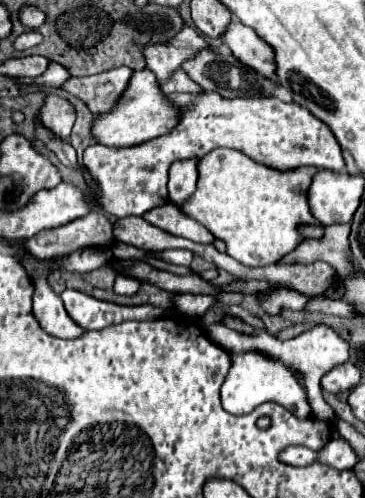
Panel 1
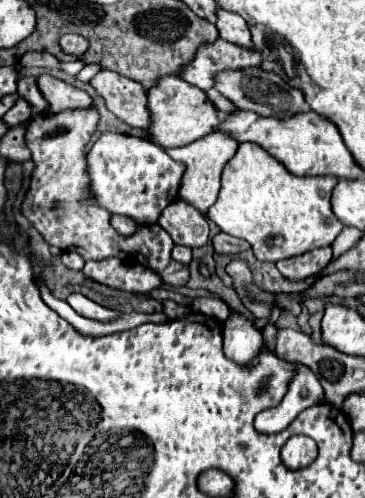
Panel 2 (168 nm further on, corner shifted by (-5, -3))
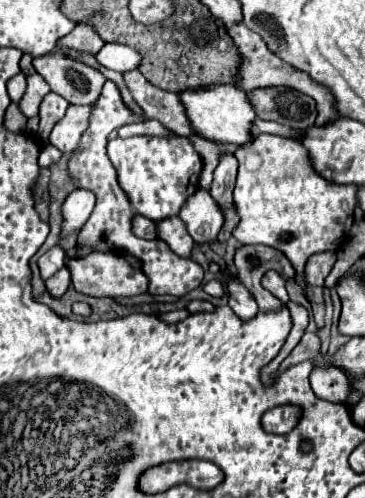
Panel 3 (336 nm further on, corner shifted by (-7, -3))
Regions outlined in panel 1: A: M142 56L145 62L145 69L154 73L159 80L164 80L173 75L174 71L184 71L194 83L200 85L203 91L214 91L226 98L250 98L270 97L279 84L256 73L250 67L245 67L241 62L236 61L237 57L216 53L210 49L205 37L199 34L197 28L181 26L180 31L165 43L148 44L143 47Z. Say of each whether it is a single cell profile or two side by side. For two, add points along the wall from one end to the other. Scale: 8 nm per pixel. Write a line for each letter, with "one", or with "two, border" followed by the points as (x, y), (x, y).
A: two, border (209, 49), (202, 48), (186, 60), (180, 66), (181, 69)

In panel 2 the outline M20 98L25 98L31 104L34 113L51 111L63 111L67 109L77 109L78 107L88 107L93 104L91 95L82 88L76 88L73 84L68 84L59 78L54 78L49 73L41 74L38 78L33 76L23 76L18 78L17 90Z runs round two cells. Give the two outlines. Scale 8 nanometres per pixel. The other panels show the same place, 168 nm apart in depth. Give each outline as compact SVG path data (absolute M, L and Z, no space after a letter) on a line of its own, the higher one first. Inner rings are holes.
M49 73L41 74L36 78L37 87L41 95L48 102L51 111L63 111L88 107L93 104L91 95L82 88L76 88L59 78L54 78Z
M23 76L23 78L18 78L16 92L20 98L25 98L25 100L31 104L34 113L48 111L48 102L46 102L44 96L41 95L35 77Z

